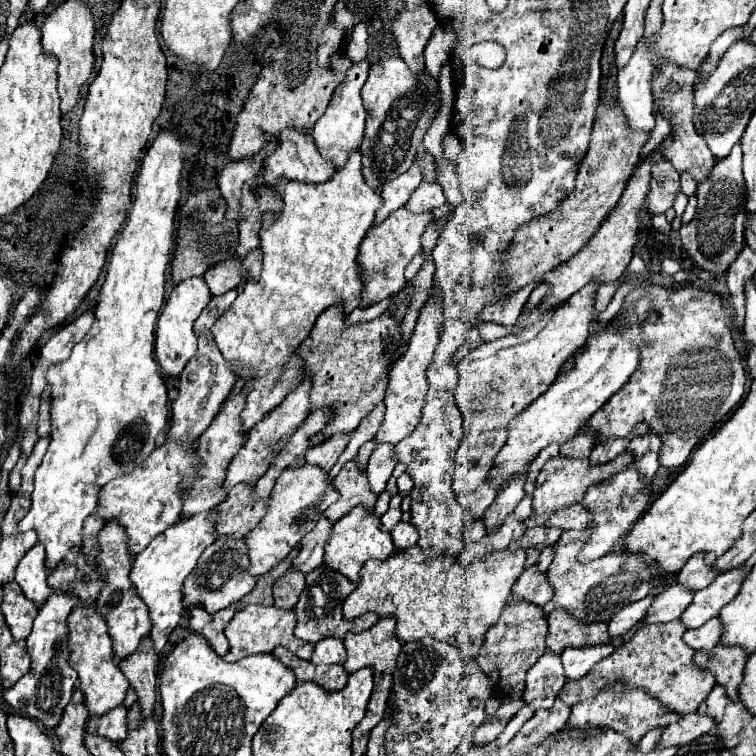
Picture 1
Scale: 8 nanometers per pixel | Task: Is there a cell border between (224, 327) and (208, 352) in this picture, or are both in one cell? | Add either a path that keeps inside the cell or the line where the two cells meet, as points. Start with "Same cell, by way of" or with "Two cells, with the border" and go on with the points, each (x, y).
Two cells, with the border (233, 301), (229, 310), (225, 311), (215, 321), (211, 329), (214, 342), (220, 349), (221, 355), (226, 359), (227, 365), (231, 366), (231, 369)

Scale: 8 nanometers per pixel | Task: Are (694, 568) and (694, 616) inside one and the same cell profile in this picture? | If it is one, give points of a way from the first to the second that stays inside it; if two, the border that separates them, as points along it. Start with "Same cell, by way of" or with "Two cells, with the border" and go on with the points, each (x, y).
Two cells, with the border (694, 594), (697, 591), (700, 591), (701, 589), (705, 589), (705, 587), (708, 587), (713, 581), (716, 581), (717, 575), (719, 573)

